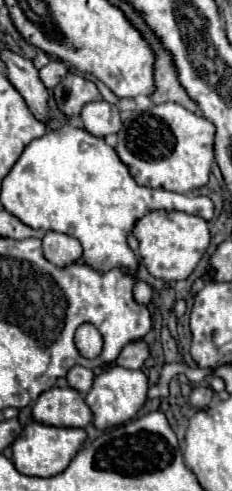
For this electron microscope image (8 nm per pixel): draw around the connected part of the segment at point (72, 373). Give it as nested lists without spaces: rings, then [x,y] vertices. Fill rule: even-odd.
[[[74,366],[74,368],[68,370],[66,380],[68,380],[70,388],[78,390],[80,394],[86,394],[90,390],[92,382],[94,382],[94,372],[88,370],[88,368],[84,368],[84,366]]]

